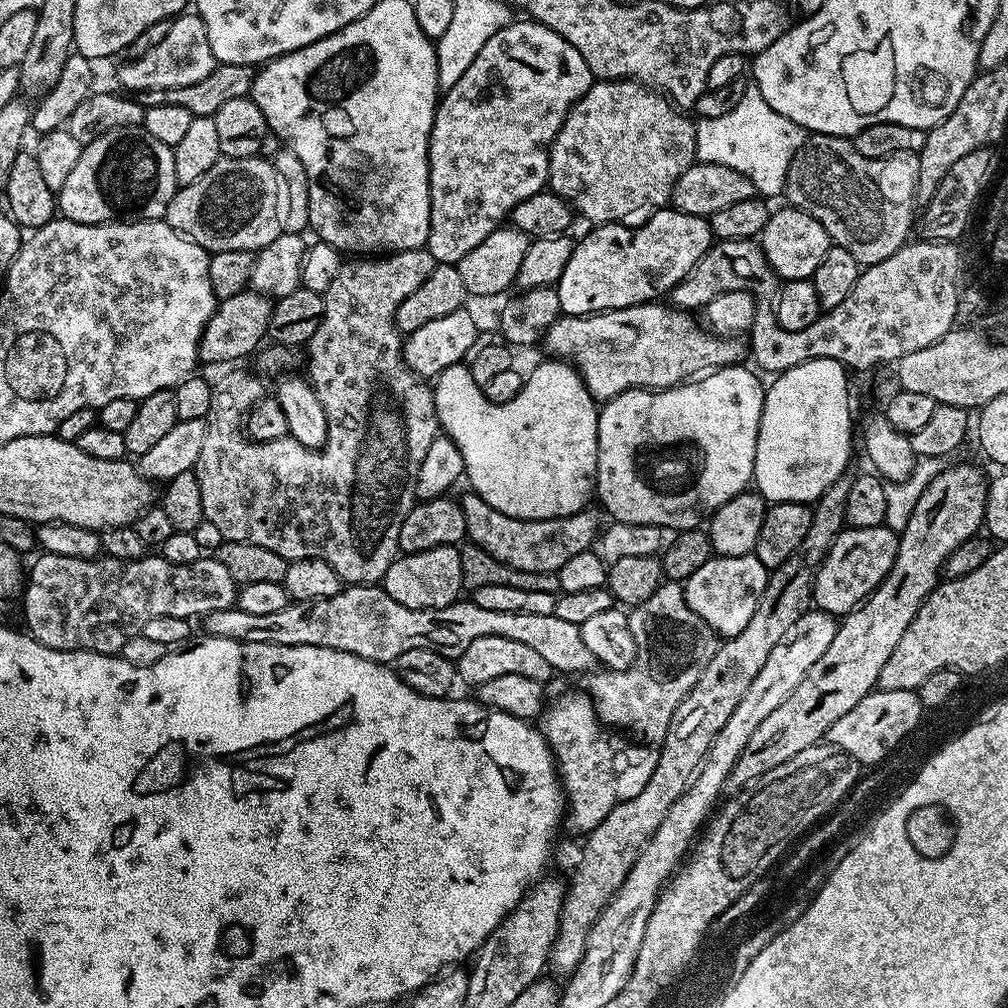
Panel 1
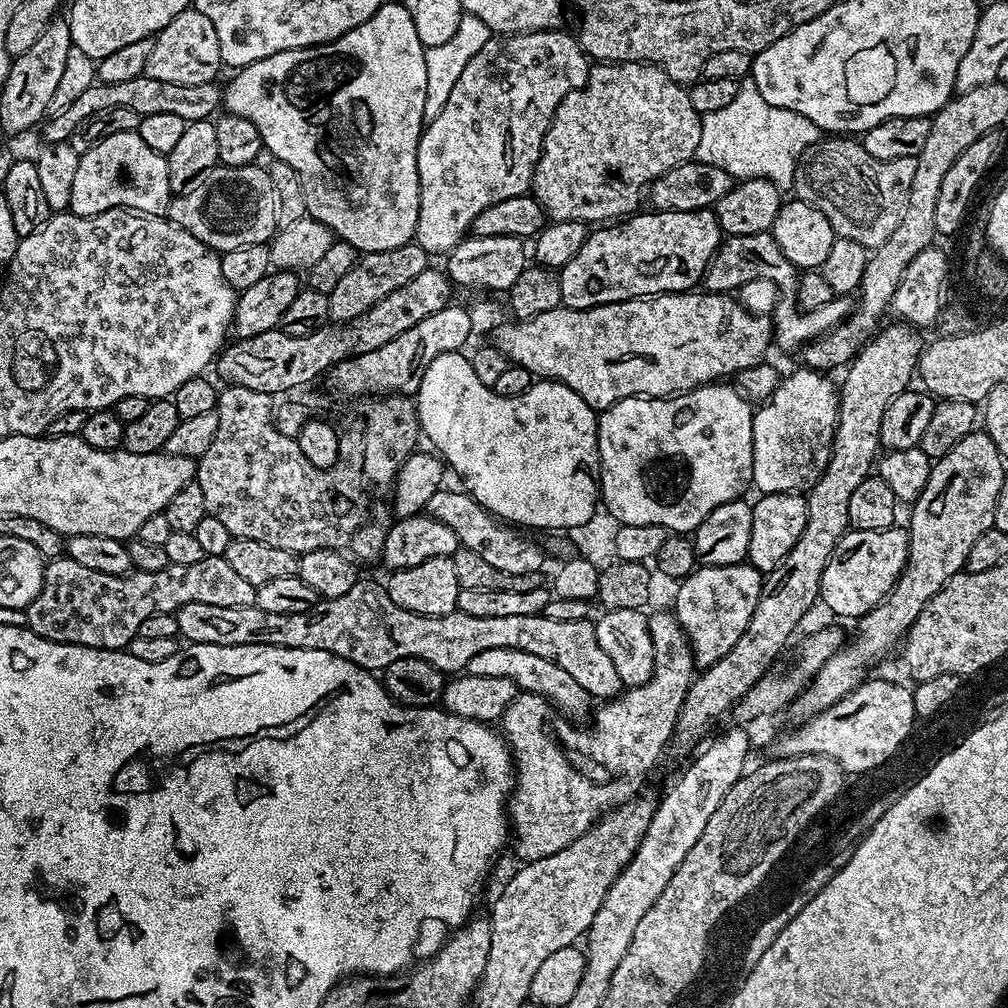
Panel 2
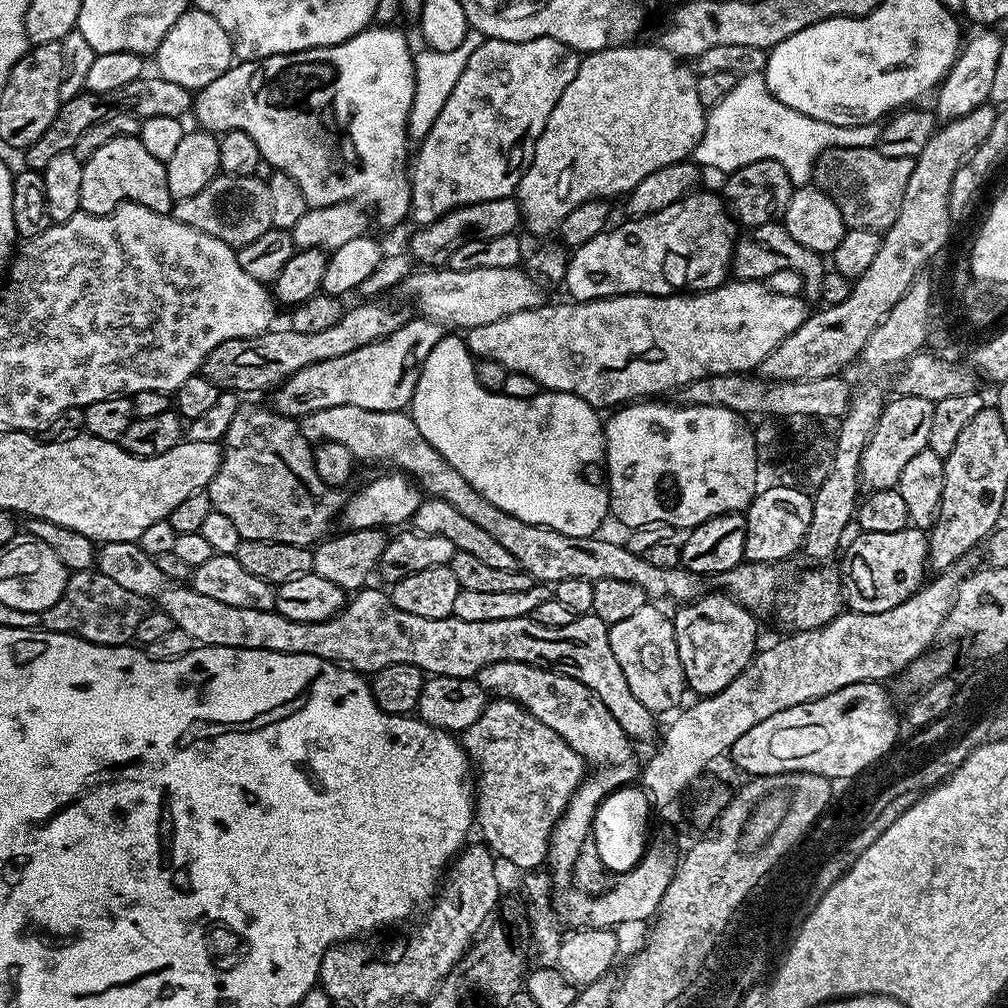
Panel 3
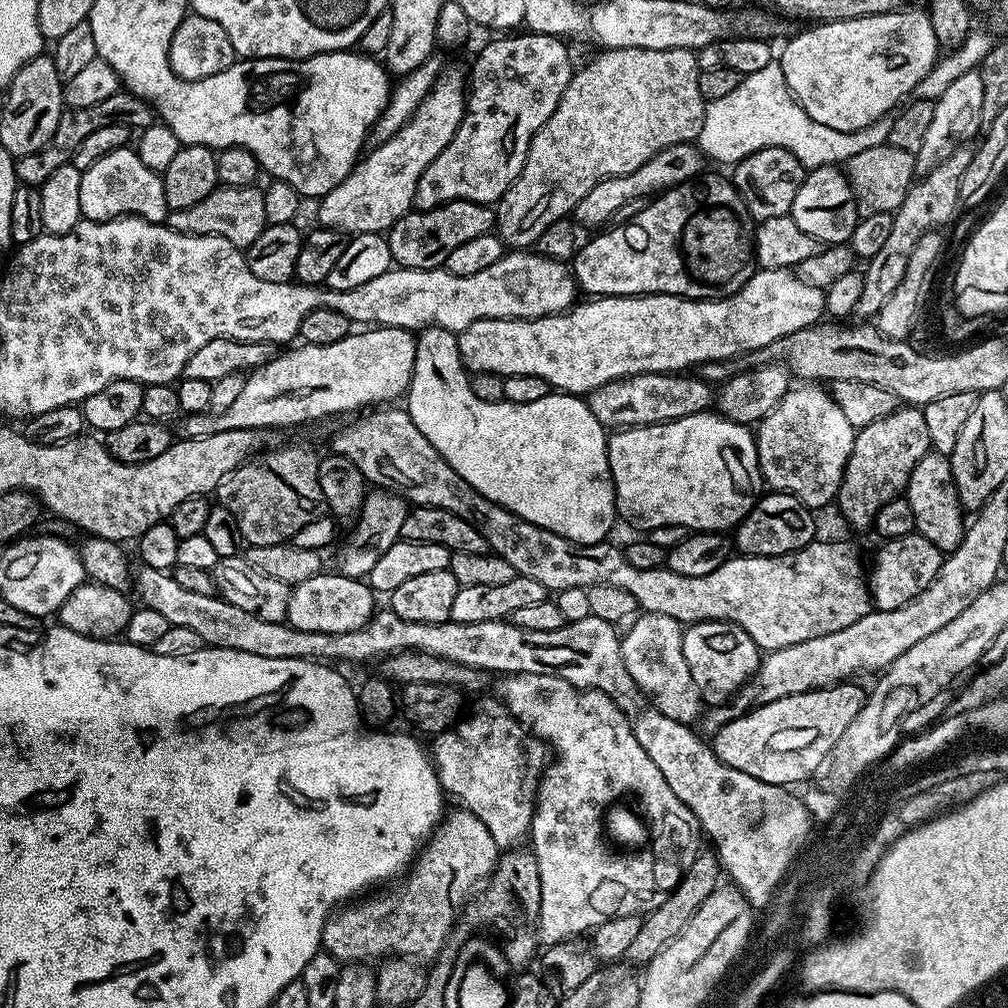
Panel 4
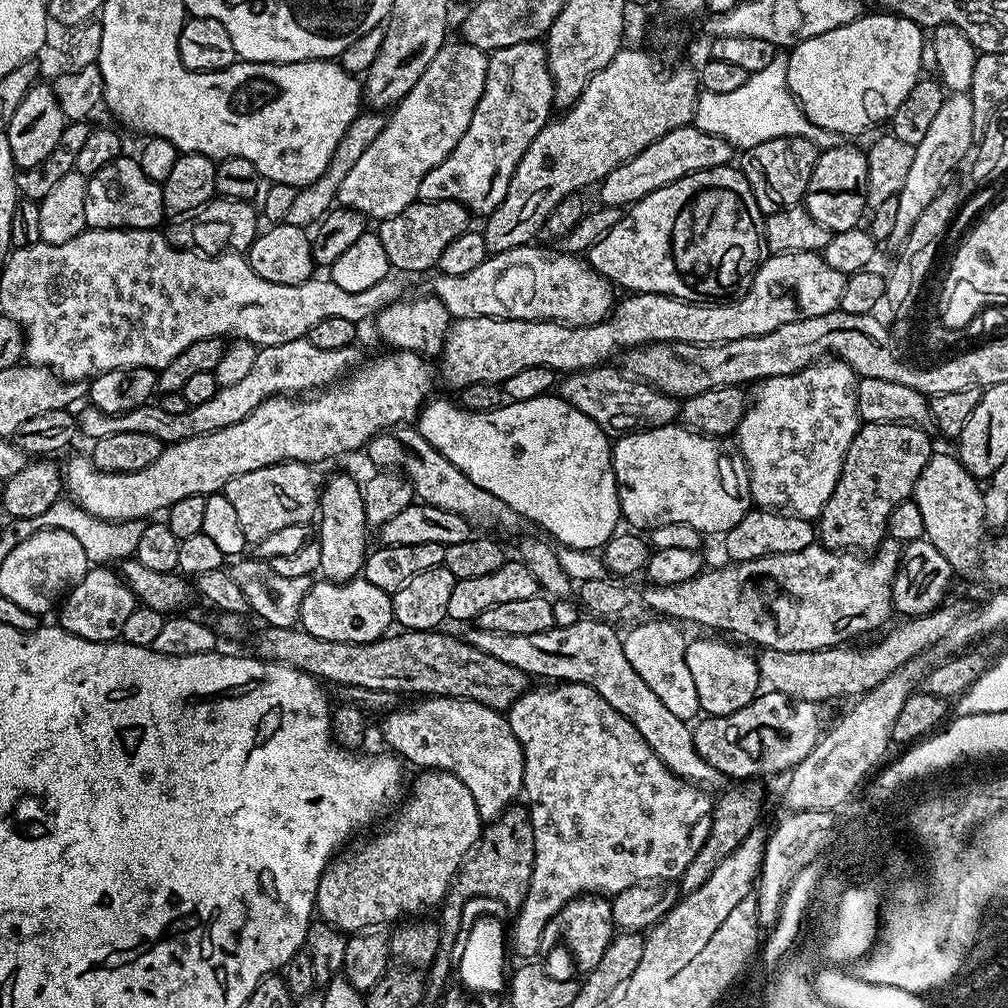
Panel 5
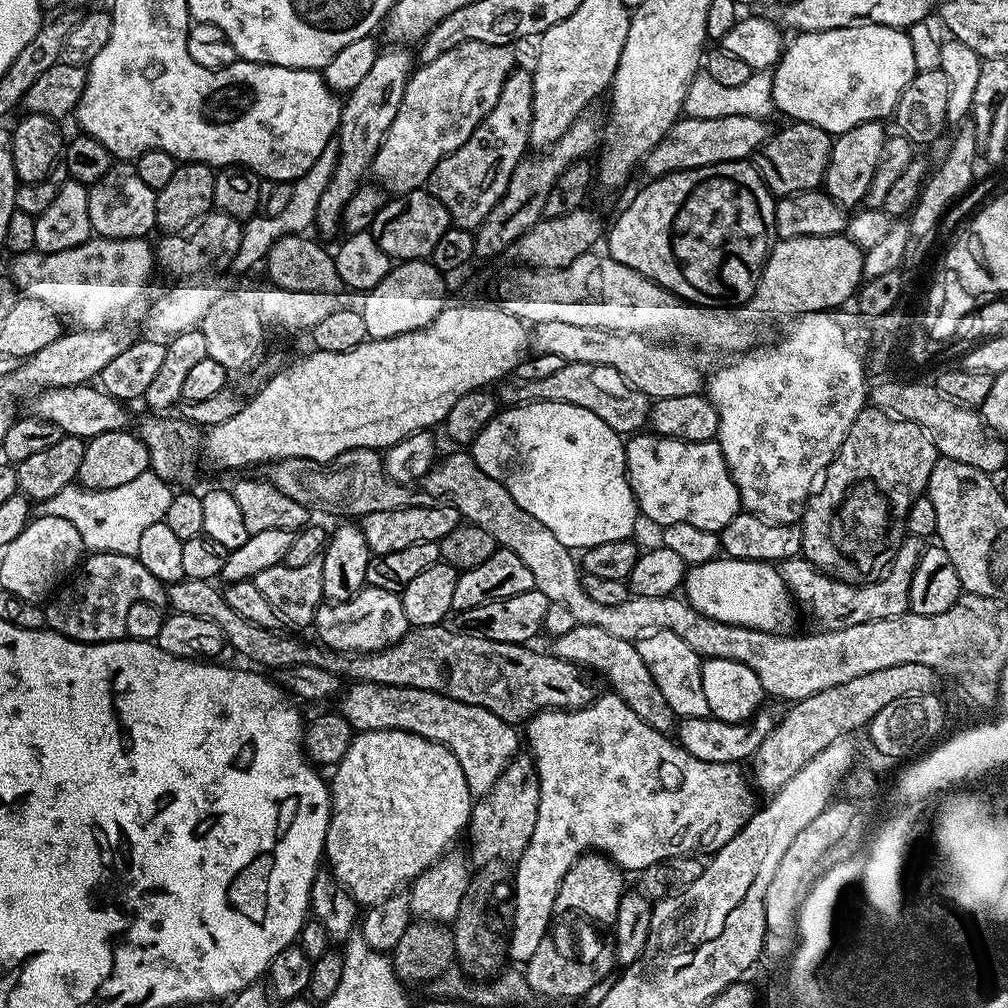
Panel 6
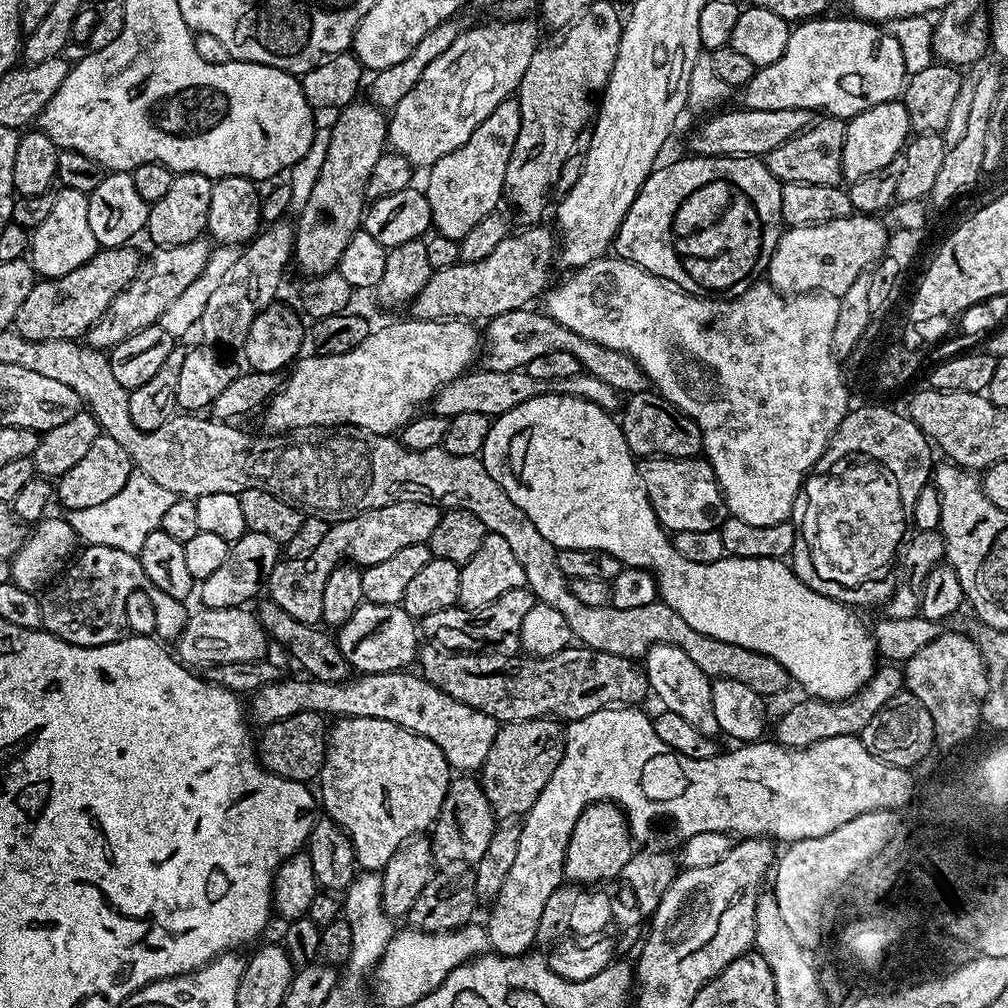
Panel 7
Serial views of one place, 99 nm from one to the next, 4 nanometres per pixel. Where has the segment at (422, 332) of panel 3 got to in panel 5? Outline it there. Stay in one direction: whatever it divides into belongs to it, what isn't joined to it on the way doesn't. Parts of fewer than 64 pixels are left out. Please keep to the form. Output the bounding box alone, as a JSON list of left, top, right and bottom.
[78,338,357,445]

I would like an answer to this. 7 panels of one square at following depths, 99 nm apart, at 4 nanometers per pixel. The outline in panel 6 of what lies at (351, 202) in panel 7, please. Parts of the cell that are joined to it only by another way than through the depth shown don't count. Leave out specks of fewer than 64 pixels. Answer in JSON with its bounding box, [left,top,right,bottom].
[315,46,414,236]

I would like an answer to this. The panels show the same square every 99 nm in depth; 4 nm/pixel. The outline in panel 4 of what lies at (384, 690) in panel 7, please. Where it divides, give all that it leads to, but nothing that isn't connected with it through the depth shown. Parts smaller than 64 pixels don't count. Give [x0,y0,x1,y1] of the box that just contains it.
[430,702,550,850]

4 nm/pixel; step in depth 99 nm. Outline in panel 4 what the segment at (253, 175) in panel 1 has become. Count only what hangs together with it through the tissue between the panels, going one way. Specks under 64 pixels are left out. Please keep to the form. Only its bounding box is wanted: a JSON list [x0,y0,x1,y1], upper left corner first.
[166,186,268,250]

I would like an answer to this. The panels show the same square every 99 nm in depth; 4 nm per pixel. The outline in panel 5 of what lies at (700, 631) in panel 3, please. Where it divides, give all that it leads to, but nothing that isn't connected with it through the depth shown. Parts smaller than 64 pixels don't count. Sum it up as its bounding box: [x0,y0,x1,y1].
[686,634,762,716]

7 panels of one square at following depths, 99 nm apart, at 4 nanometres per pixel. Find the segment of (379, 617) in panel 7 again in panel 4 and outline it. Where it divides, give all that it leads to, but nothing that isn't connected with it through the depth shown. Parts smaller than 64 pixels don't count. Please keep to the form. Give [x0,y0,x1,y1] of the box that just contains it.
[286,570,378,634]

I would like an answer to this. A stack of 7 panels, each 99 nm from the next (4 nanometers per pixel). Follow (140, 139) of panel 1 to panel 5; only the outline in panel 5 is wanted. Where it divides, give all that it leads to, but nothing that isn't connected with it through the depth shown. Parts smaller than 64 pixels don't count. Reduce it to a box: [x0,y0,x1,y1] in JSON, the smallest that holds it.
[86,154,165,228]

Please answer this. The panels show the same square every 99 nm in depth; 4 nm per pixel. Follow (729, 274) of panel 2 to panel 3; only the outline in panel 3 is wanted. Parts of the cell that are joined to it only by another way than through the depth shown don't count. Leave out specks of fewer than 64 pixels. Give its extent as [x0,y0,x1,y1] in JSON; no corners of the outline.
[730,222,822,304]

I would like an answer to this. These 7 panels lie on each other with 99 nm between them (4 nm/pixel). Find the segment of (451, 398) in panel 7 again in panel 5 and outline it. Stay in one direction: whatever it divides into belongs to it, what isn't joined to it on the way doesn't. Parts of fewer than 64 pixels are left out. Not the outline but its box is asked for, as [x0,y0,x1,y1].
[558,367,681,438]

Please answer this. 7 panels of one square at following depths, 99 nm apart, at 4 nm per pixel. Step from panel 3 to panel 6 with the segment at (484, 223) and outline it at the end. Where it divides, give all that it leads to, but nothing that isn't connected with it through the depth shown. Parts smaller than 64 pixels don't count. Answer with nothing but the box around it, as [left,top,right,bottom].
[371,190,450,261]

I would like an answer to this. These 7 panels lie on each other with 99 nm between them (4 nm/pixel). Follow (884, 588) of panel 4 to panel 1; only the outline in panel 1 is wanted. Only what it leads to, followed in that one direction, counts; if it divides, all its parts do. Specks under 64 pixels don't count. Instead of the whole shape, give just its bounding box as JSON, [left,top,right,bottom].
[812,526,899,618]

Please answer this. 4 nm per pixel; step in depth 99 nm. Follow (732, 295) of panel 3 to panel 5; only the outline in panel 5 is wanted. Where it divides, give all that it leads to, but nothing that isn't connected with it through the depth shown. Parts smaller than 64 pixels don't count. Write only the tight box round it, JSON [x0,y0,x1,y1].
[442,252,846,386]

